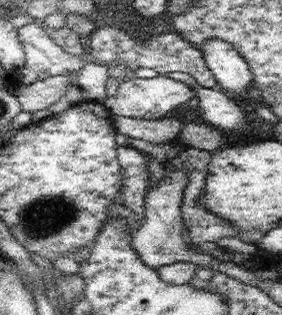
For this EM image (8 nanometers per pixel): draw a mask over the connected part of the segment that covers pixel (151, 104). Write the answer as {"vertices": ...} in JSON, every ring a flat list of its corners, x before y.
{"vertices":[[160,75,152,78,133,77,124,80,117,89,116,95,104,99,102,104,112,115,123,115,136,119,155,120,165,117,168,111,172,111,181,103,188,101,195,95,195,89,176,81,167,75]]}

